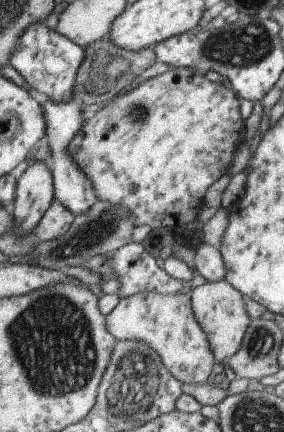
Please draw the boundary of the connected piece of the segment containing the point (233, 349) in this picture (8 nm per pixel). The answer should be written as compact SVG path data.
M226 279L207 281L206 284L194 288L189 296L196 321L200 321L206 337L210 339L208 343L212 347L216 364L222 364L224 360L228 361L232 355L238 353L244 333L252 321L246 310L245 296L238 289L234 289Z

